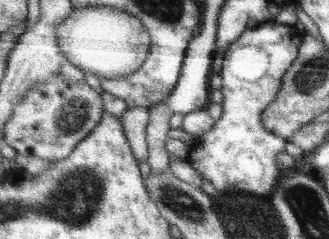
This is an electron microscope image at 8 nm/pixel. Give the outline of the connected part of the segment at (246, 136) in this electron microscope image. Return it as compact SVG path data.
M275 19L248 29L224 52L220 73L223 115L213 129L197 137L187 158L215 189L243 189L257 195L269 195L279 187L284 171L278 157L285 154L288 141L265 128L263 113L282 91L284 77L299 57L304 35L300 26L285 25Z

